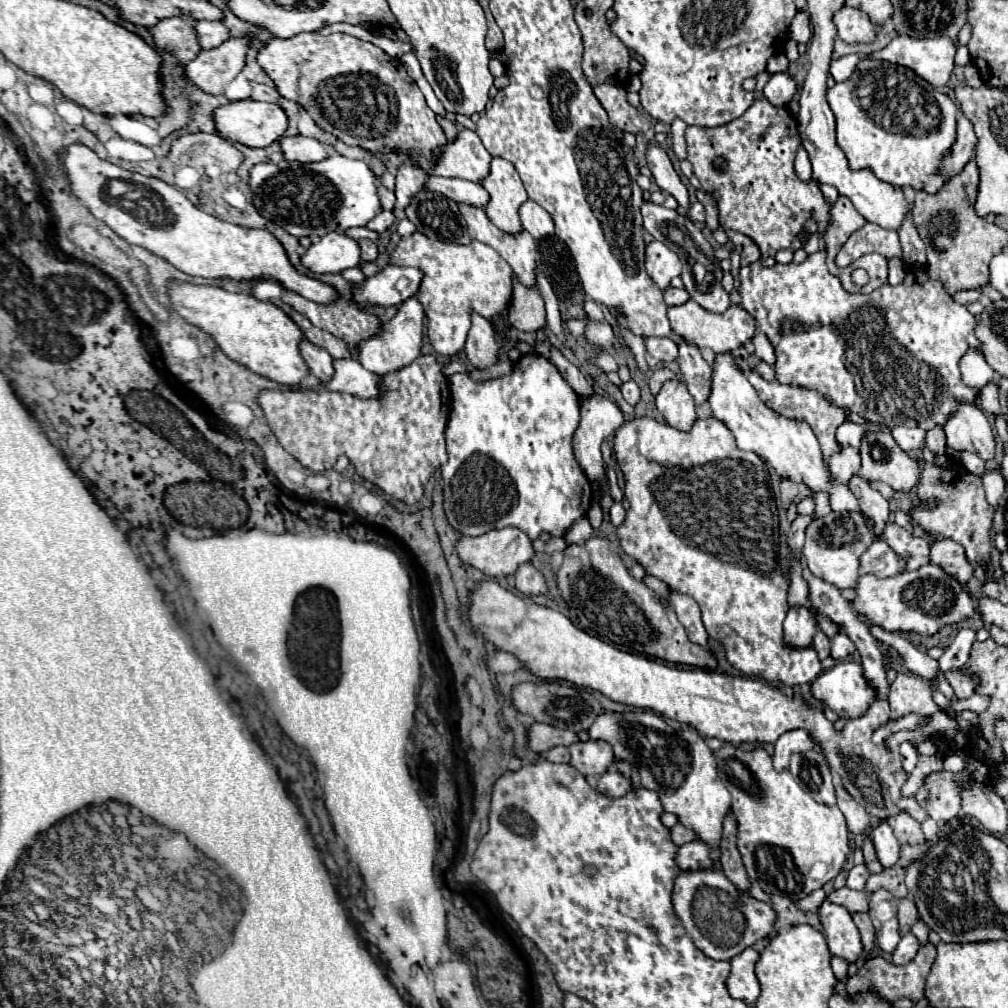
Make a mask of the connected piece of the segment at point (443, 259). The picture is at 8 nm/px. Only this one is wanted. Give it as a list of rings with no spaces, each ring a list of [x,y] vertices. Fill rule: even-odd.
[[[414,232],[412,236],[398,242],[390,260],[396,266],[416,266],[424,272],[424,280],[416,298],[424,306],[428,318],[428,336],[438,354],[454,356],[464,350],[466,334],[470,330],[470,310],[476,310],[490,320],[510,302],[510,266],[488,244],[478,240],[460,246],[448,242],[432,242],[424,234]]]

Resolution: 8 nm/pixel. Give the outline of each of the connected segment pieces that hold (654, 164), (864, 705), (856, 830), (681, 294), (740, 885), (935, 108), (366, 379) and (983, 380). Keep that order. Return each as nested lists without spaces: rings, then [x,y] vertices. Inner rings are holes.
[[[650,146],[646,152],[646,160],[648,160],[648,168],[652,170],[652,176],[654,176],[656,184],[660,186],[660,190],[672,194],[682,208],[688,208],[690,206],[688,190],[682,184],[676,170],[672,168],[668,154],[660,146]]]
[[[838,662],[832,670],[822,672],[812,682],[812,694],[846,720],[864,716],[878,700],[876,688],[870,686],[856,662]]]
[[[836,778],[836,796],[838,796],[838,808],[844,812],[846,822],[848,822],[848,830],[852,834],[864,834],[872,824],[874,824],[874,816],[870,816],[866,812],[864,806],[860,806],[840,784],[840,780]]]
[[[666,288],[664,290],[664,302],[666,302],[666,306],[680,306],[680,304],[684,304],[684,302],[688,302],[690,300],[690,296],[688,296],[688,292],[682,288],[682,290],[676,290],[676,288]]]
[[[730,810],[724,818],[724,828],[722,828],[722,840],[720,840],[720,864],[722,864],[722,872],[728,876],[728,880],[740,890],[740,892],[748,892],[750,888],[750,880],[746,874],[746,868],[742,864],[742,856],[736,848],[736,834],[738,834],[738,826],[736,826],[736,816]]]
[[[862,60],[848,82],[826,92],[836,116],[836,140],[852,170],[870,170],[878,180],[896,188],[940,192],[950,176],[940,172],[942,158],[956,142],[958,106],[932,88],[914,70],[890,62]]]
[[[334,360],[334,378],[326,382],[326,390],[346,392],[362,400],[380,398],[384,394],[382,378],[370,370],[364,370],[356,360]]]
[[[970,350],[962,362],[960,362],[960,372],[962,372],[962,380],[964,384],[968,386],[974,386],[974,388],[984,388],[990,380],[996,378],[996,372],[988,366],[983,354],[976,352],[976,350]]]

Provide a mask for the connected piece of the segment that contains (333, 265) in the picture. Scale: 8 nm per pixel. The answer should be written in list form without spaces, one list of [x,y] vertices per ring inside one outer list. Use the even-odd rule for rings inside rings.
[[[328,232],[308,248],[302,256],[302,264],[316,274],[342,272],[360,266],[360,246],[346,234]]]

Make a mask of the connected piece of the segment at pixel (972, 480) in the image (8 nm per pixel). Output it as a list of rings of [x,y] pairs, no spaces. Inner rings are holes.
[[[924,464],[922,478],[916,486],[916,494],[920,498],[920,506],[912,512],[912,518],[928,532],[942,534],[944,538],[952,538],[966,548],[966,556],[972,564],[982,564],[990,560],[992,540],[992,514],[994,508],[988,506],[984,498],[984,486],[980,486],[980,478],[966,472],[960,464],[952,464],[950,468],[936,468],[934,464]],[[936,498],[938,506],[928,508],[926,502]]]

